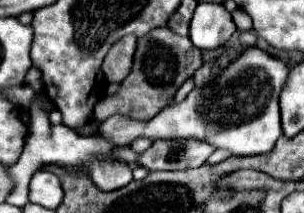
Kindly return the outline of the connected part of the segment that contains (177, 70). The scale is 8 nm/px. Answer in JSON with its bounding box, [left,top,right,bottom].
[94,29,202,121]

